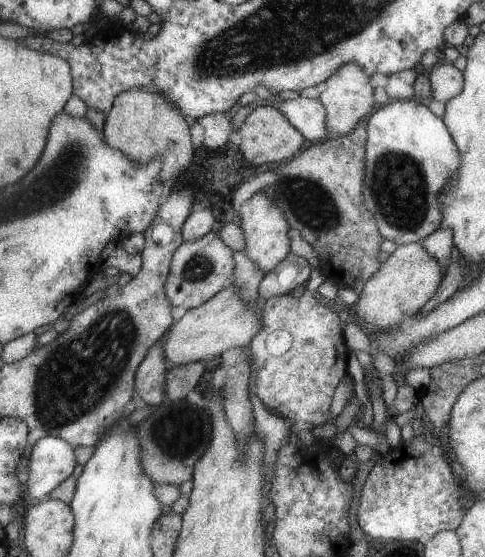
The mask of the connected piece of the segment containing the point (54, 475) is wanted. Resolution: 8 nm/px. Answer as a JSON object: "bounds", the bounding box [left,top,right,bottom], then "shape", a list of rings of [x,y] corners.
{"bounds":[22,437,76,500],"shape":[[[44,437],[38,440],[28,452],[27,479],[26,483],[22,483],[22,491],[30,496],[30,499],[41,500],[53,488],[58,487],[64,479],[72,474],[72,468],[76,464],[72,451],[73,447],[67,441],[56,437]]]}

